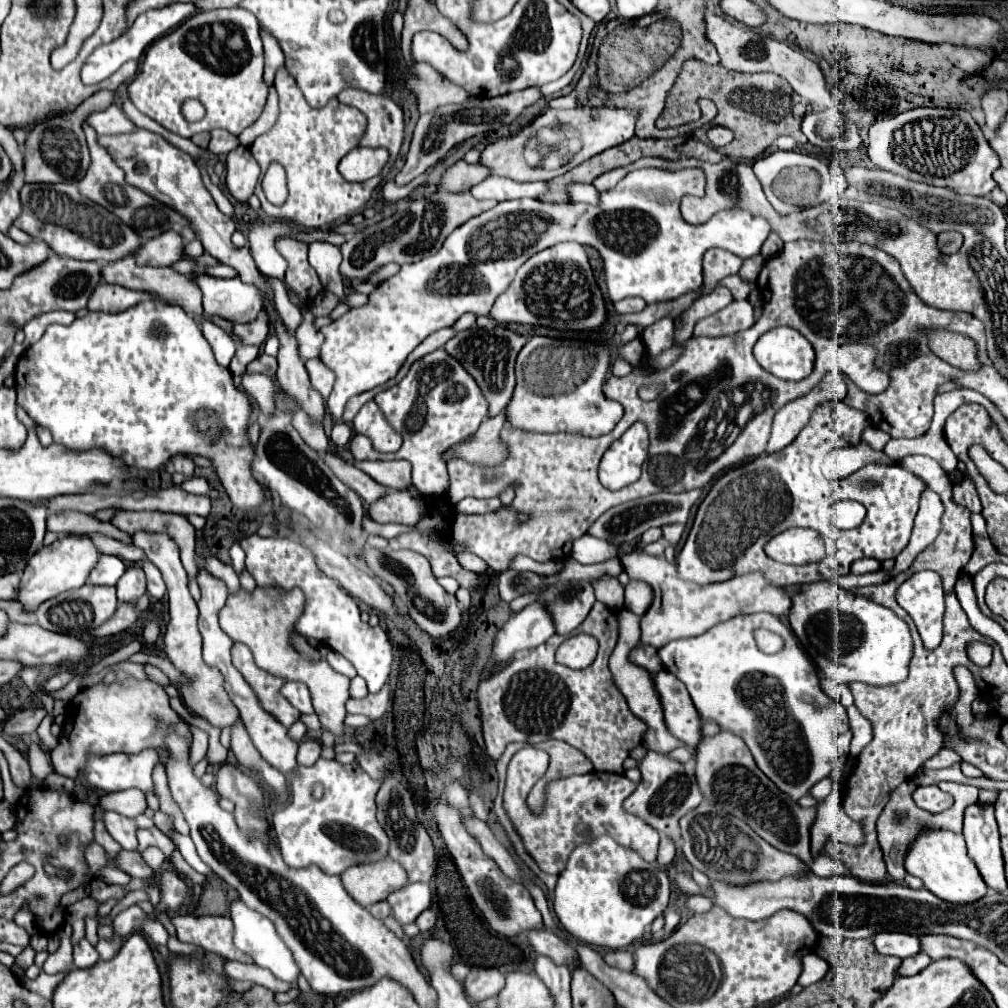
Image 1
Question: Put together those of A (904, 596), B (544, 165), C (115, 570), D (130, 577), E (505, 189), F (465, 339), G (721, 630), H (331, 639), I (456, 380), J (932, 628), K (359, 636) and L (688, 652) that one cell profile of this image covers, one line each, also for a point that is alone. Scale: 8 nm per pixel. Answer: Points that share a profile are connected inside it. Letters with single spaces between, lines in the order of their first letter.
A J
B
C
D
E
F
G L
H K
I

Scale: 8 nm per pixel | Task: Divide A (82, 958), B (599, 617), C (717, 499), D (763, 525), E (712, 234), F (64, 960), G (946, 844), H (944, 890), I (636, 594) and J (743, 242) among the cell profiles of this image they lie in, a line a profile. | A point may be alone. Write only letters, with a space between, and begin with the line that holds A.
A
B
C D
E J
F
G H
I

